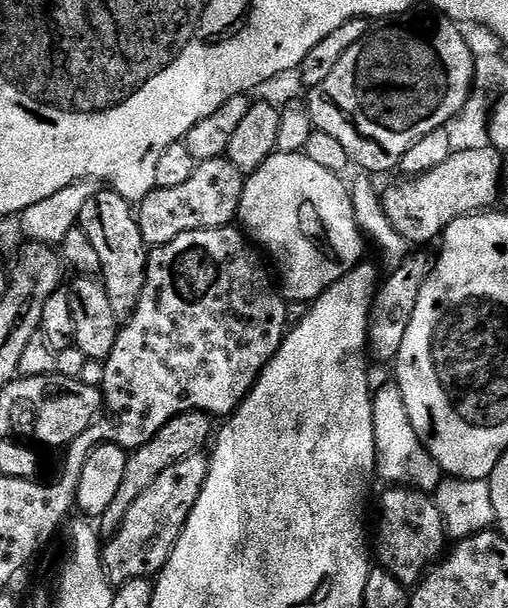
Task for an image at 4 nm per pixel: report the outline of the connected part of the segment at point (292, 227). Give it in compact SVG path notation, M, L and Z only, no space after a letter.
M302 151L275 152L273 157L245 178L237 220L248 234L249 240L254 243L259 241L266 248L267 255L274 260L274 265L282 276L280 292L287 302L317 302L328 287L342 279L344 269L338 265L353 267L363 258L361 255L364 234L356 223L350 189L342 180L339 174L324 171L324 167L312 163L312 159L308 159Z

